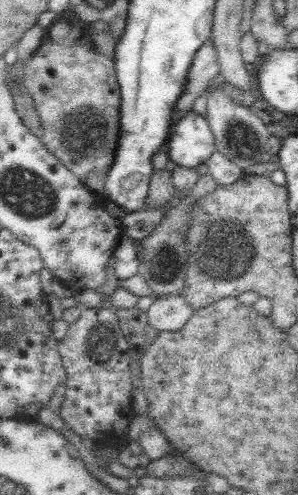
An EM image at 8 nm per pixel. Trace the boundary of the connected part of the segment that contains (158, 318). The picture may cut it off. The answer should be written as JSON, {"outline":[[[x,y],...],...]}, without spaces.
{"outline":[[[182,294],[155,300],[146,312],[156,330],[177,331],[193,315],[194,309]]]}

